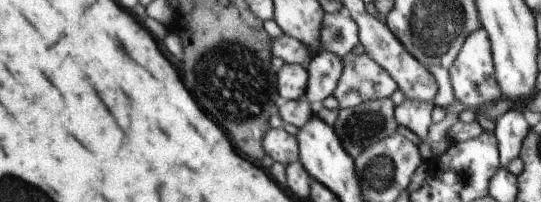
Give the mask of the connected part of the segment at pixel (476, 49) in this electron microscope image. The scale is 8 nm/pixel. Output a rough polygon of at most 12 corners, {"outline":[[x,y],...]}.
{"outline":[[482,26],[448,69],[455,100],[479,107],[502,98]]}

